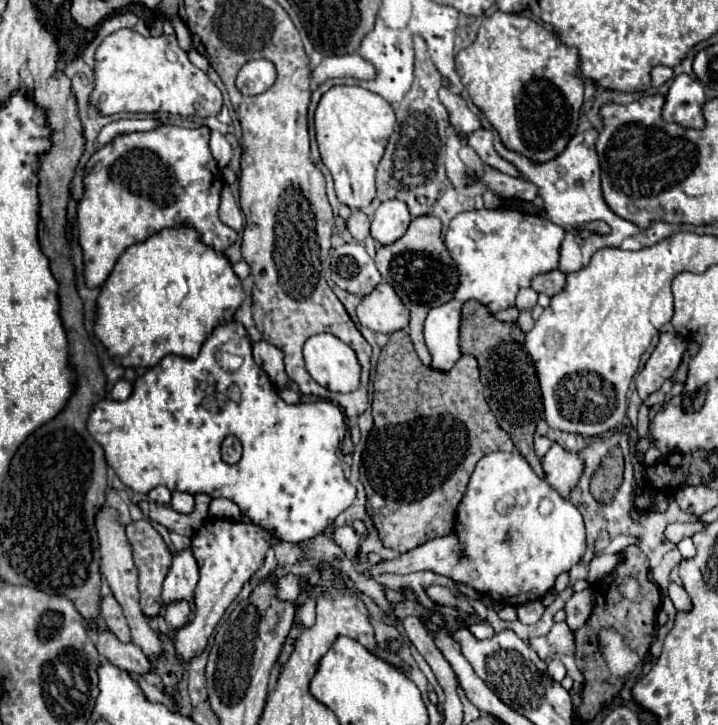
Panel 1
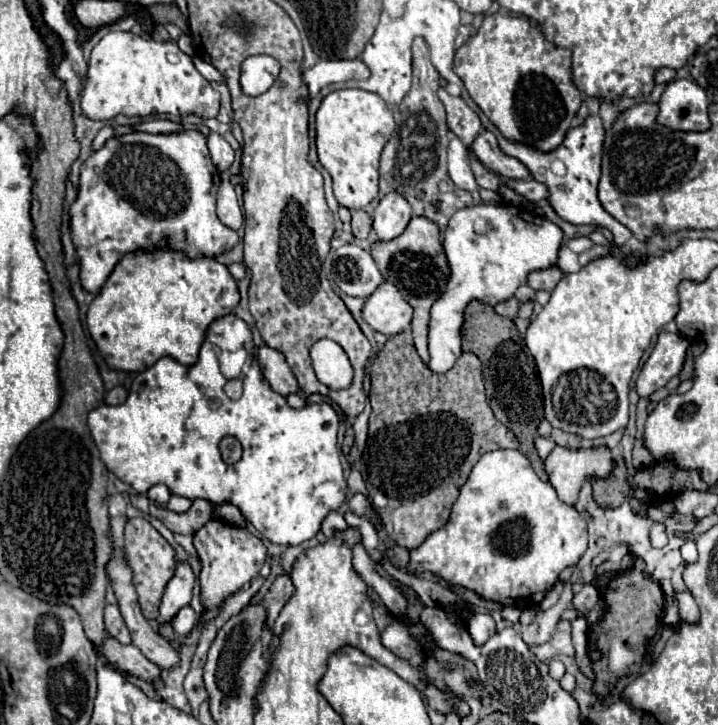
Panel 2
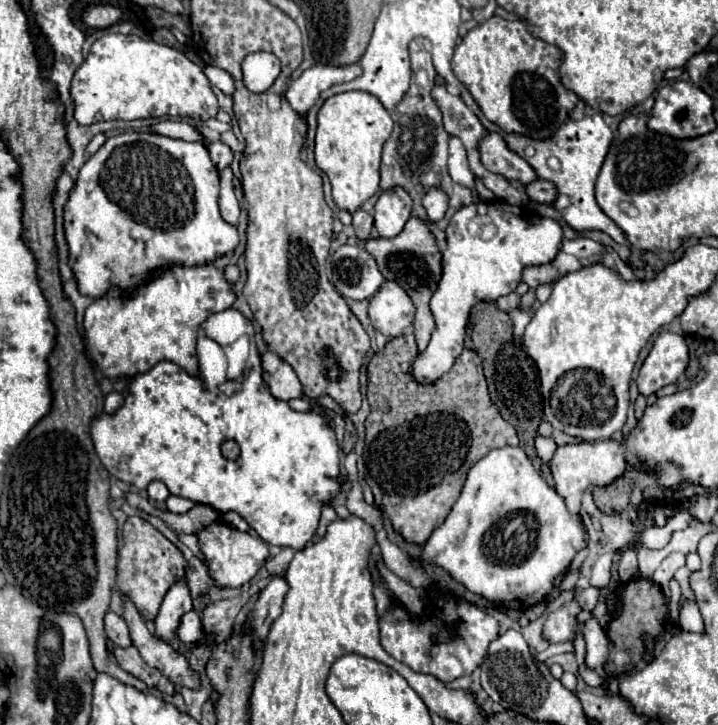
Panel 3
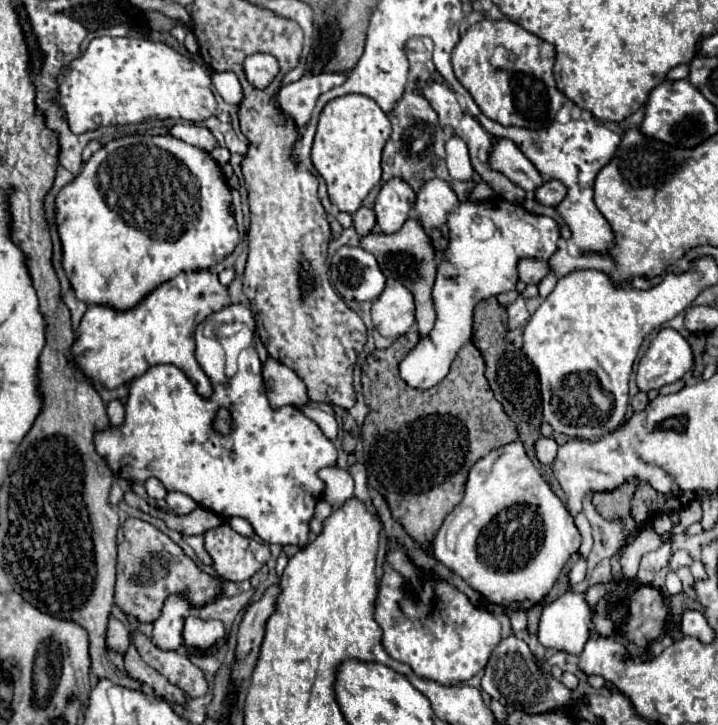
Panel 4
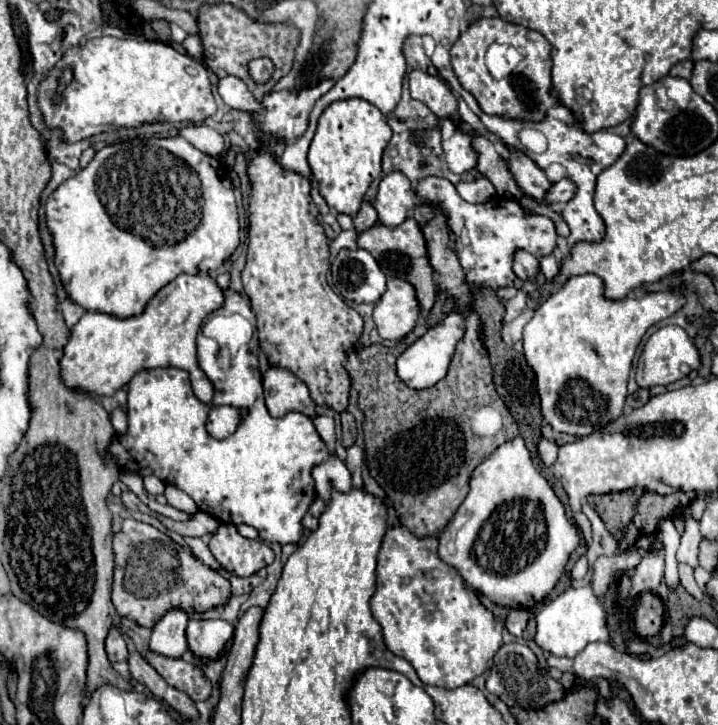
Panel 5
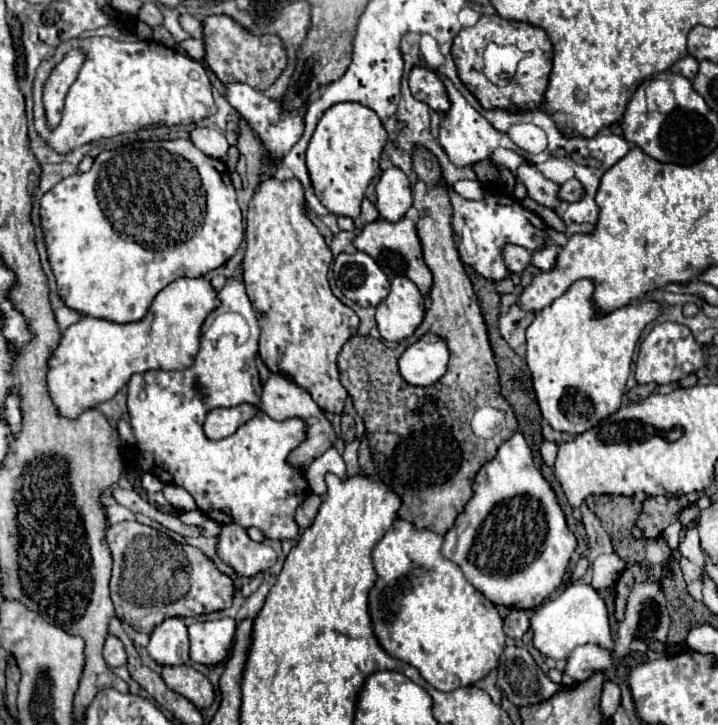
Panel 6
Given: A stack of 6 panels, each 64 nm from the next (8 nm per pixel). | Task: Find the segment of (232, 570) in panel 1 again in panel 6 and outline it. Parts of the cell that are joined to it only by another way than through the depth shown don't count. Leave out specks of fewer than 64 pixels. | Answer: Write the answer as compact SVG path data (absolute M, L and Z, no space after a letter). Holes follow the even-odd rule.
M238 524L222 526L216 554L240 576L254 576L262 570L268 570L276 562L276 552L268 544L250 540L246 530Z

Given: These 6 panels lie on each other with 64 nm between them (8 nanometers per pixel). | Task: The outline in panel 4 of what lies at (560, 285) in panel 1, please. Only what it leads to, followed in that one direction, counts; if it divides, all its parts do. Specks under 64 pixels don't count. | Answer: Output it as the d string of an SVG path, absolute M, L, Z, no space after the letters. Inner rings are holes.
M524 258L518 262L518 274L520 274L520 280L526 282L526 284L540 284L540 280L544 276L548 276L552 270L548 266L548 262L542 262L542 260L530 260L530 258Z

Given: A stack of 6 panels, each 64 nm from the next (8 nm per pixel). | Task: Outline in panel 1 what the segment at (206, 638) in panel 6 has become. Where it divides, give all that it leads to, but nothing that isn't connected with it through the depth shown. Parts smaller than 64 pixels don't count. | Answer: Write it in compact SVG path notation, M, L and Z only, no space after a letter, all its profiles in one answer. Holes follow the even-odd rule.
M178 600L164 606L164 620L170 624L170 628L180 628L188 622L190 616L190 604L186 600Z

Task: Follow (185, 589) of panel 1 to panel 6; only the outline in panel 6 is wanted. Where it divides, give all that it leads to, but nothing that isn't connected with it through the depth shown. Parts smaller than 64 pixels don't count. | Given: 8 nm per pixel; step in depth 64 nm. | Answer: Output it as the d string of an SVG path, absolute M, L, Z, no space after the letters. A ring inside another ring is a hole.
M174 616L164 620L150 634L148 654L158 664L186 664L188 662L188 634L184 618Z

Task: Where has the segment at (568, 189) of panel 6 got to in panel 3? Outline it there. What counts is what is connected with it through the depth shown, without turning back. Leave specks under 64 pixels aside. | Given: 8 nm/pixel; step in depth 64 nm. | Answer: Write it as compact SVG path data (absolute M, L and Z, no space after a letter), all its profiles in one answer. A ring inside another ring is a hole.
M534 180L532 184L526 184L524 192L528 194L530 200L540 204L552 204L556 198L556 186L546 180Z

